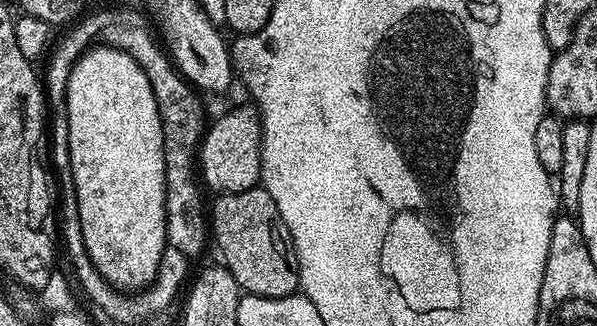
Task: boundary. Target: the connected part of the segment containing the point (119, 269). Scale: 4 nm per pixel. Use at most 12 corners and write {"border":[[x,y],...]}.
{"border":[[111,45],[71,64],[82,241],[108,286],[169,246],[162,121]]}

